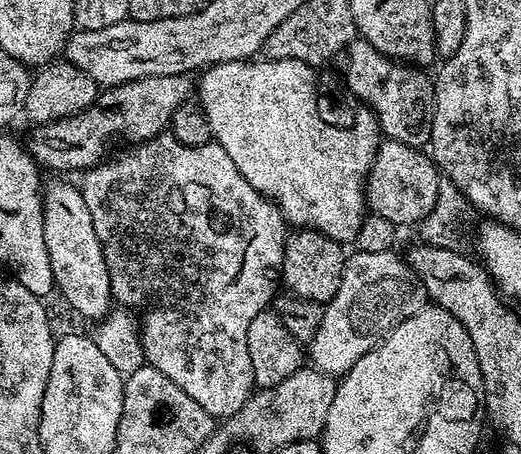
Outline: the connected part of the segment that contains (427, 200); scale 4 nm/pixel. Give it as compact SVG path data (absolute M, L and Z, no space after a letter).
M383 138L366 177L366 206L373 214L395 225L418 225L432 213L436 205L439 178L440 172L425 150L409 147L395 139Z

